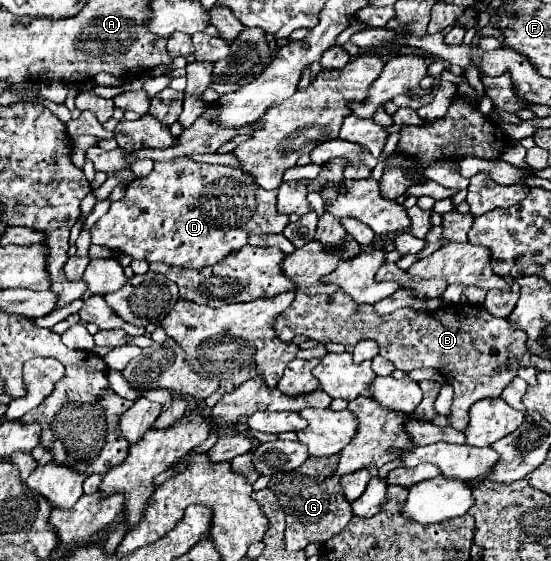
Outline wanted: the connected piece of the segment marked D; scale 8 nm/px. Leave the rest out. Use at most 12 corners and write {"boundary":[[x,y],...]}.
{"boundary":[[156,163],[90,229],[132,259],[202,269],[282,233],[242,169]]}

